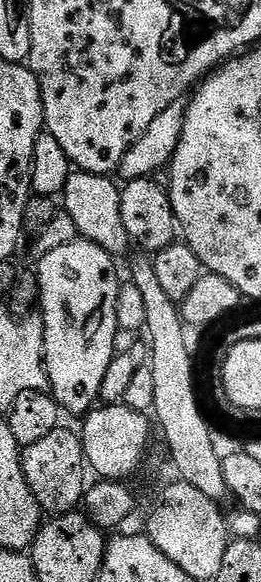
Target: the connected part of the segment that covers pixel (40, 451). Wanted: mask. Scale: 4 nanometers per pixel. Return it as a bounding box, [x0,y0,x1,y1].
[21,428,88,515]

